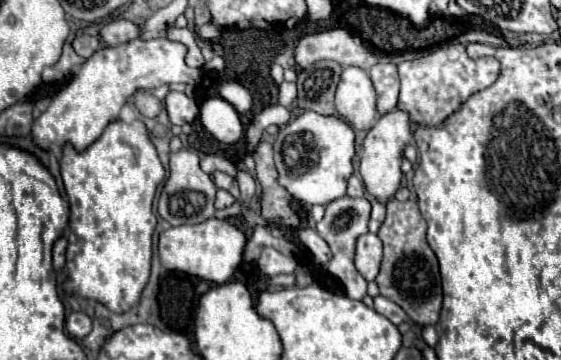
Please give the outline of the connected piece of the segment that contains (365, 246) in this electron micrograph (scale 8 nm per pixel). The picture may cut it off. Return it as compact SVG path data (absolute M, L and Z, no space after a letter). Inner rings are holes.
M364 233L356 241L356 255L354 255L354 265L362 273L366 281L374 281L378 275L382 259L382 241L374 233Z

